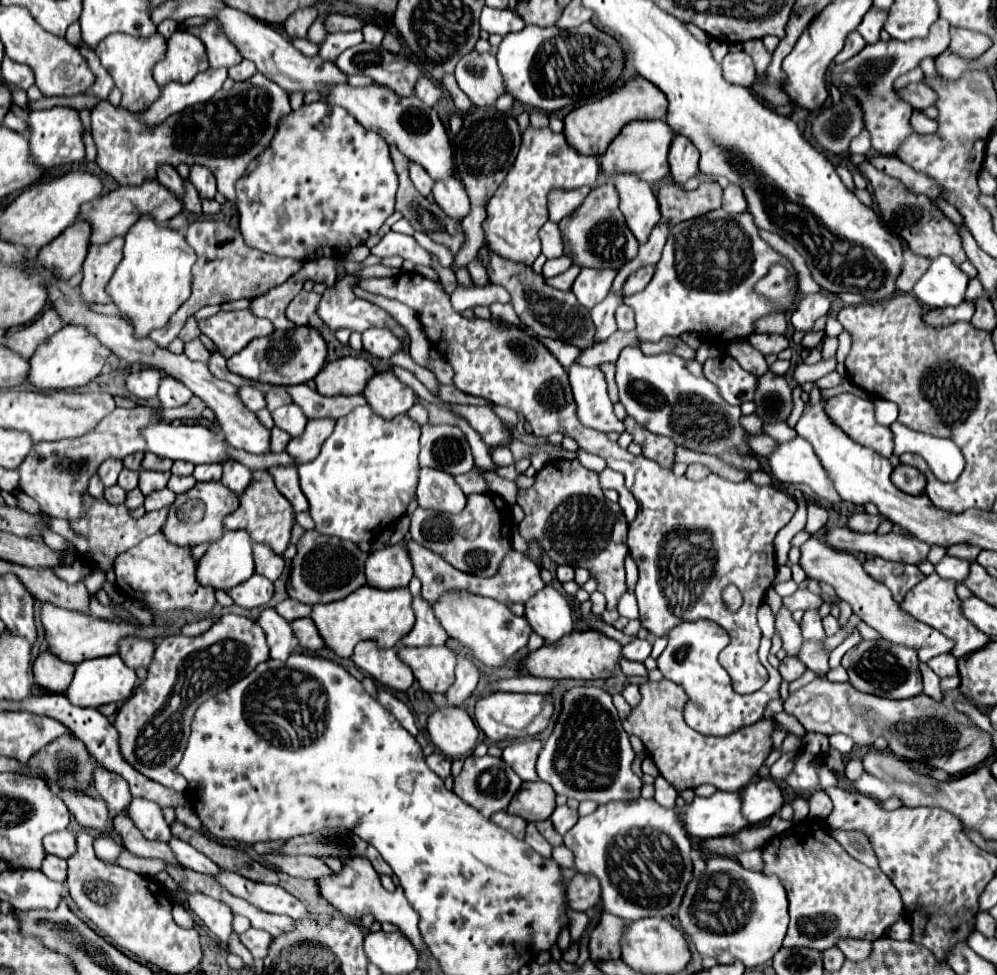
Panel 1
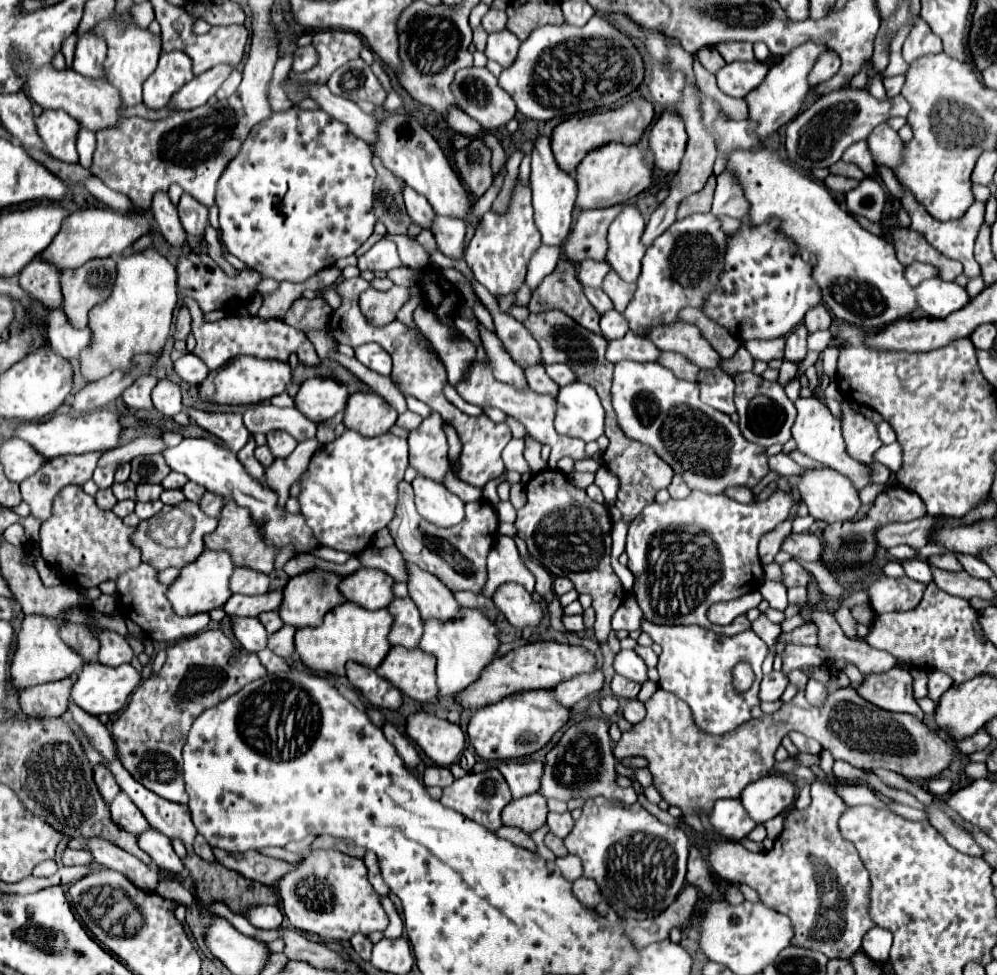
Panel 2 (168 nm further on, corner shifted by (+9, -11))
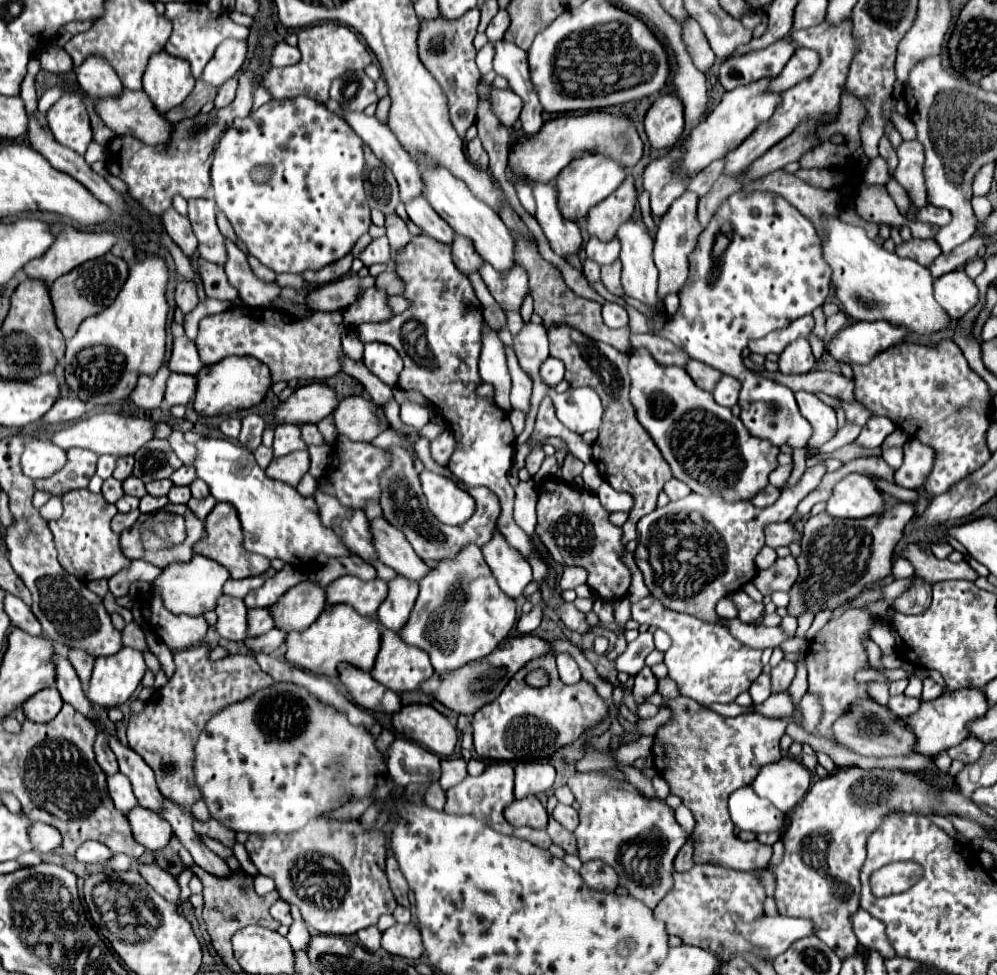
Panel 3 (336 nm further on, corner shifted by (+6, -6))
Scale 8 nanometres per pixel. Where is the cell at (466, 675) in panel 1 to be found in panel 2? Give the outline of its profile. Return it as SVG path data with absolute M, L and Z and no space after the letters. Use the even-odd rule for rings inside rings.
M461 607L461 619L441 623L439 619L423 621L423 637L419 649L437 657L437 687L441 697L451 697L471 685L479 673L495 659L499 649L499 627L481 609Z

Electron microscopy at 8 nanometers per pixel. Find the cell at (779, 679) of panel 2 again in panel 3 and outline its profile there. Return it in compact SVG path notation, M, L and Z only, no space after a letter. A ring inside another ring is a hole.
M760 674L756 678L756 682L752 682L750 686L750 696L752 696L752 702L754 704L762 704L770 694L772 694L772 682L770 682L770 674Z

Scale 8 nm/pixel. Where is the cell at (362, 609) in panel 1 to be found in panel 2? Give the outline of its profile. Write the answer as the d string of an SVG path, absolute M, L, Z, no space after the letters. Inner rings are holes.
M341 603L333 611L329 611L321 625L297 629L295 633L295 651L301 657L301 663L313 671L323 671L331 675L343 677L345 663L355 661L369 669L375 669L389 651L387 633L393 625L393 617L389 611L369 611L355 603Z

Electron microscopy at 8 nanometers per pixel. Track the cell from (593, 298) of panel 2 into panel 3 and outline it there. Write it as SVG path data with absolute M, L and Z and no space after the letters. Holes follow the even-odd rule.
M584 262L584 276L588 280L588 284L596 284L600 280L600 266L596 266L596 262Z

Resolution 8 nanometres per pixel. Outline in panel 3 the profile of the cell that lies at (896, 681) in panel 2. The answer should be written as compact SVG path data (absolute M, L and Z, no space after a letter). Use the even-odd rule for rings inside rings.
M898 694L898 696L890 696L888 708L890 708L898 718L908 718L908 716L912 716L912 714L920 708L920 700L908 698L908 696L904 696L904 694Z

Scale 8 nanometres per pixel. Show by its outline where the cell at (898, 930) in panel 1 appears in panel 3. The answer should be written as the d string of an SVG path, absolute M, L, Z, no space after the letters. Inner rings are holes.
M858 910L856 916L852 916L852 924L854 924L854 934L864 948L876 950L884 958L892 958L896 954L892 942L886 936L884 922L872 918L866 910Z

